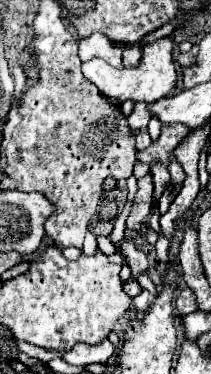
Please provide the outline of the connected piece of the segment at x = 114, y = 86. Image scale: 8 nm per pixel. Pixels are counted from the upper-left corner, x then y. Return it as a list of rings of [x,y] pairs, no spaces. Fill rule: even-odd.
[[[162,37],[162,39],[156,39],[156,41],[142,47],[142,59],[136,67],[114,69],[104,59],[94,57],[94,59],[82,63],[82,73],[88,81],[96,83],[98,89],[104,95],[108,95],[108,99],[112,99],[112,101],[116,101],[118,95],[130,95],[130,99],[146,101],[150,105],[150,103],[166,97],[166,95],[170,95],[170,91],[176,87],[178,73],[176,73],[176,63],[172,59],[174,47],[176,47],[176,43],[172,37]]]

